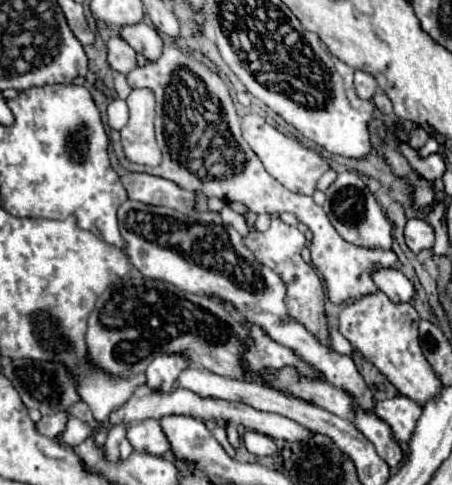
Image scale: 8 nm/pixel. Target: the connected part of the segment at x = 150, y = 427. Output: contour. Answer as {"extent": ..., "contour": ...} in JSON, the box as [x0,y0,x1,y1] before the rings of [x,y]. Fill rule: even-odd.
{"extent":[127,418,169,456],"contour":[[[149,418],[149,420],[143,420],[143,422],[129,424],[127,438],[137,452],[161,456],[169,450],[169,442],[167,442],[161,426],[159,426],[159,420]]]}

